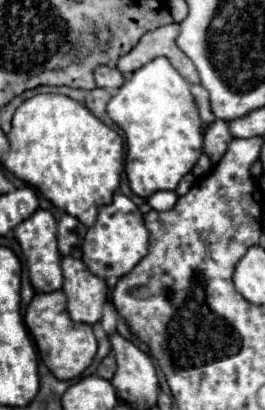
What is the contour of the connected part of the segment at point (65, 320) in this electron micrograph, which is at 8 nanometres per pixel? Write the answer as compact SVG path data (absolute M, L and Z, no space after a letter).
M51 291L51 293L37 293L33 301L29 303L25 311L25 323L29 333L35 339L35 345L39 349L39 355L43 363L49 367L49 371L61 379L69 381L79 377L93 361L97 353L97 341L91 331L91 325L87 323L75 323L69 319L67 313L67 301L63 291Z

